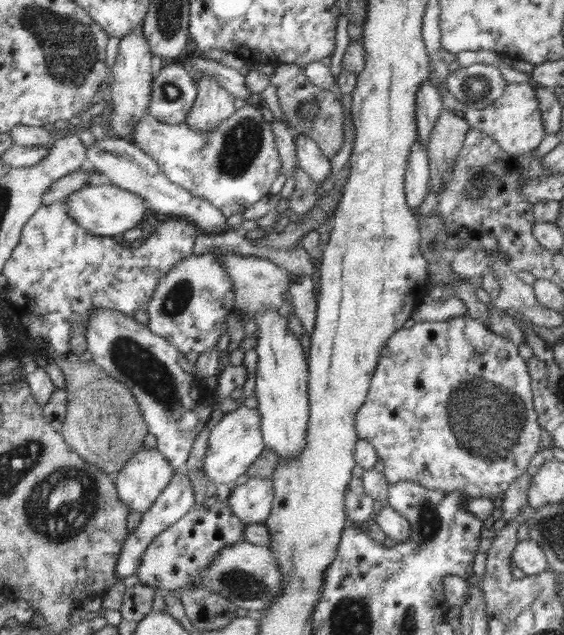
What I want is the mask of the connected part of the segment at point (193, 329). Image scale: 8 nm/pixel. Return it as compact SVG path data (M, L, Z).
M194 254L180 261L159 282L146 312L149 316L148 325L154 334L175 343L182 354L194 351L201 355L216 348L220 336L226 334L226 320L230 312L236 313L235 283L219 255Z

